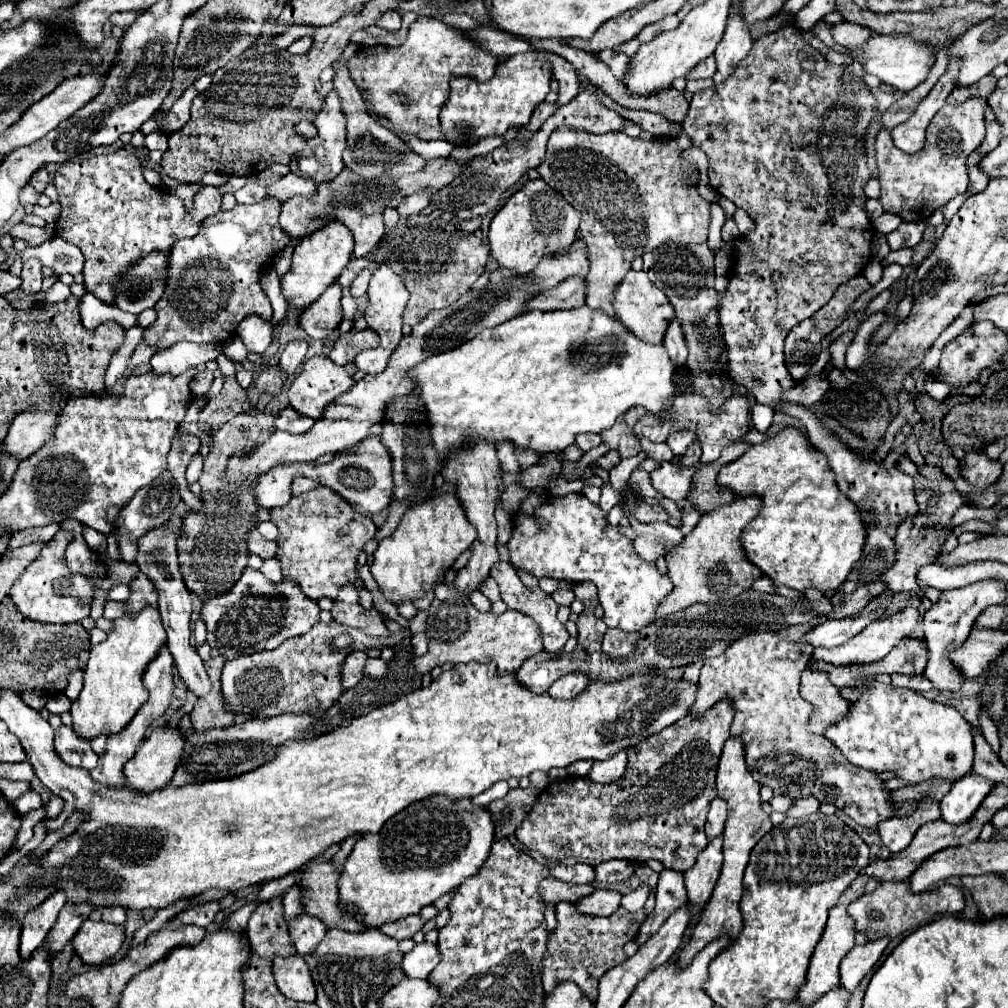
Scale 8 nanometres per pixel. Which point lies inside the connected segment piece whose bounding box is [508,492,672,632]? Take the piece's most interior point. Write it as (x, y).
(579, 544)

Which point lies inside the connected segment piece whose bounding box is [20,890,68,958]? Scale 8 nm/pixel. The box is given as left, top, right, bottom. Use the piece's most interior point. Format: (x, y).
(37, 923)

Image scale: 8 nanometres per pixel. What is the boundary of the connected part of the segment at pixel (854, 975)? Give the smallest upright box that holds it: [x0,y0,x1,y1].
[840,936,890,992]

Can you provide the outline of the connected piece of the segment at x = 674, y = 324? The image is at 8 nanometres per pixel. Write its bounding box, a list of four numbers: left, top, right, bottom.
[664,318,688,366]

